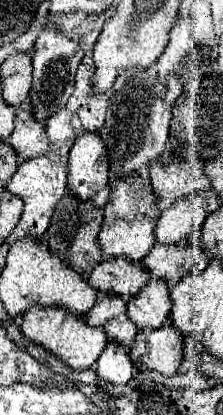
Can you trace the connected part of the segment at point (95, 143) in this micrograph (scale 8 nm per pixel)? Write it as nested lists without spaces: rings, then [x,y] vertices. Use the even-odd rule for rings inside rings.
[[[82,133],[70,151],[70,191],[82,201],[92,199],[108,185],[108,151],[100,133]]]

